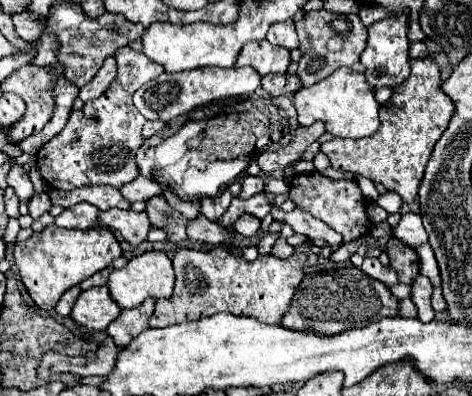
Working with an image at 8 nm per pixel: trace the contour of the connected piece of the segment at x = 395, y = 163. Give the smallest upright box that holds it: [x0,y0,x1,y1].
[320,57,454,203]

